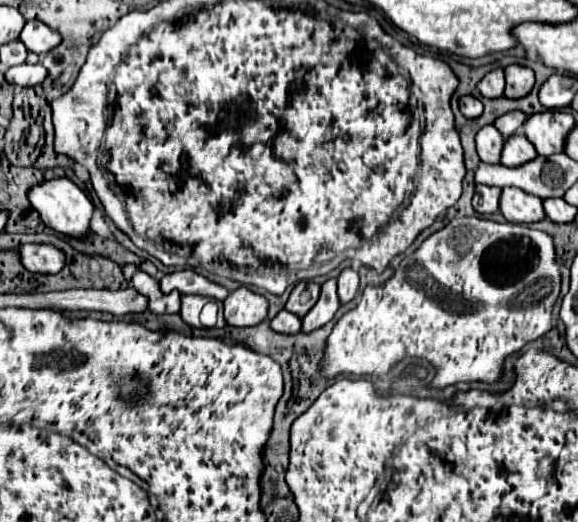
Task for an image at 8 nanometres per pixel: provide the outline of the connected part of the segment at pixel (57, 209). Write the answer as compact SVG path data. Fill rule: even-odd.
M67 177L53 179L53 181L43 181L39 187L33 187L31 195L31 205L39 211L43 223L51 229L55 229L61 235L67 235L71 239L87 241L91 237L91 217L93 217L93 203L91 199Z

